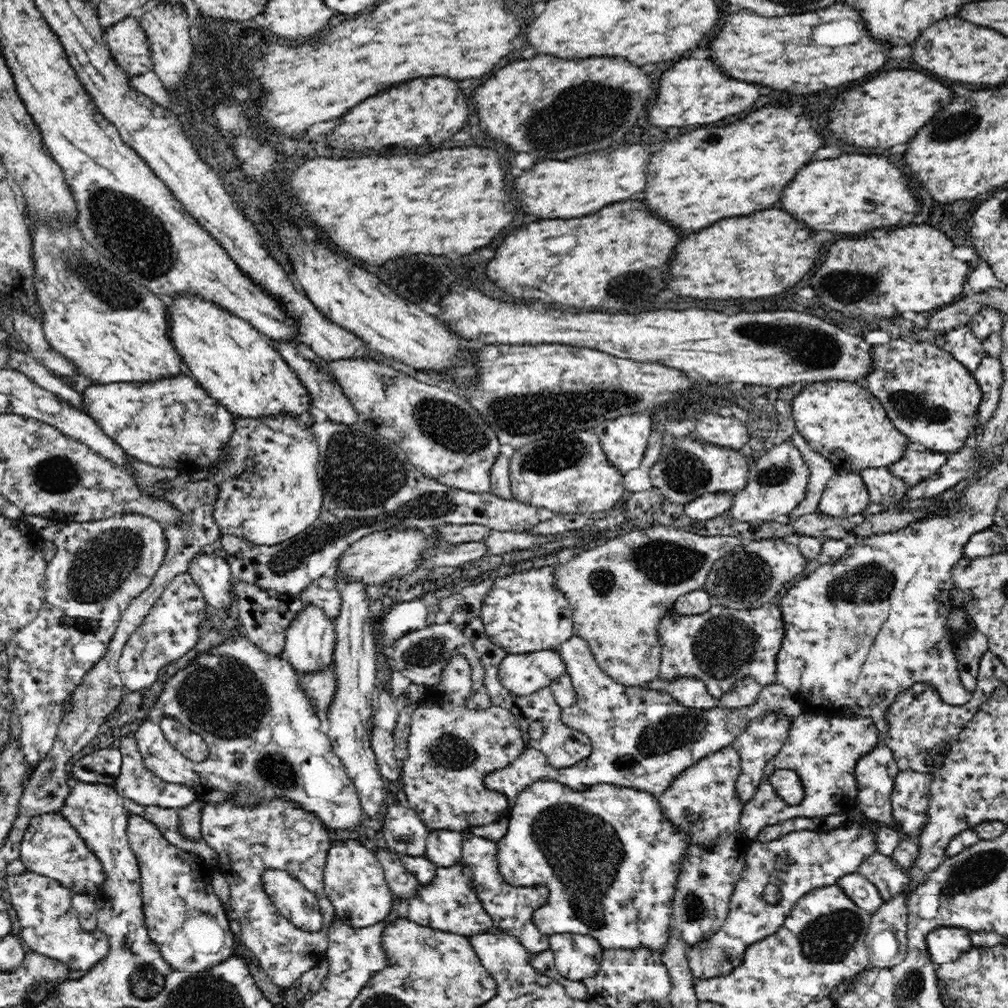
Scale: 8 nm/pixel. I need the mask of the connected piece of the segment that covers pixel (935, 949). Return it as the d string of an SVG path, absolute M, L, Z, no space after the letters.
M941 927L927 936L927 947L931 959L937 965L943 965L958 960L961 954L973 946L967 929Z

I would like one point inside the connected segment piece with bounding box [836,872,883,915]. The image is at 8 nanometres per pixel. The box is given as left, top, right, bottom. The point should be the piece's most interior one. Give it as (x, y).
(865, 894)

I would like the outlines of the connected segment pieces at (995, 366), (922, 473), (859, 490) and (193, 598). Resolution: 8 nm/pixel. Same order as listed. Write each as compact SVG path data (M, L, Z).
M984 356L974 372L974 377L982 389L983 400L980 404L979 414L980 426L976 426L976 437L979 435L981 428L986 426L989 417L999 404L1001 388L1003 385L1003 365L998 357Z
M908 446L904 458L899 463L890 464L887 469L896 478L901 478L907 488L910 488L922 479L932 476L946 462L948 462L946 453Z
M838 470L837 473L830 478L830 482L826 484L826 488L822 493L819 507L817 511L826 516L848 516L850 514L861 514L864 508L871 503L869 499L868 489L864 486L863 477L858 472L846 472Z
M182 572L173 577L164 592L149 609L140 626L129 636L120 659L119 672L123 686L131 691L144 690L158 680L158 671L170 662L180 660L188 650L192 650L198 640L200 622L208 616L210 607L203 591L195 584L190 572Z

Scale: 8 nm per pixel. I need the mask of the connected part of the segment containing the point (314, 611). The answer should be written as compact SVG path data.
M308 604L292 619L286 629L284 656L301 675L318 675L332 668L335 659L336 633L333 618L318 605Z

